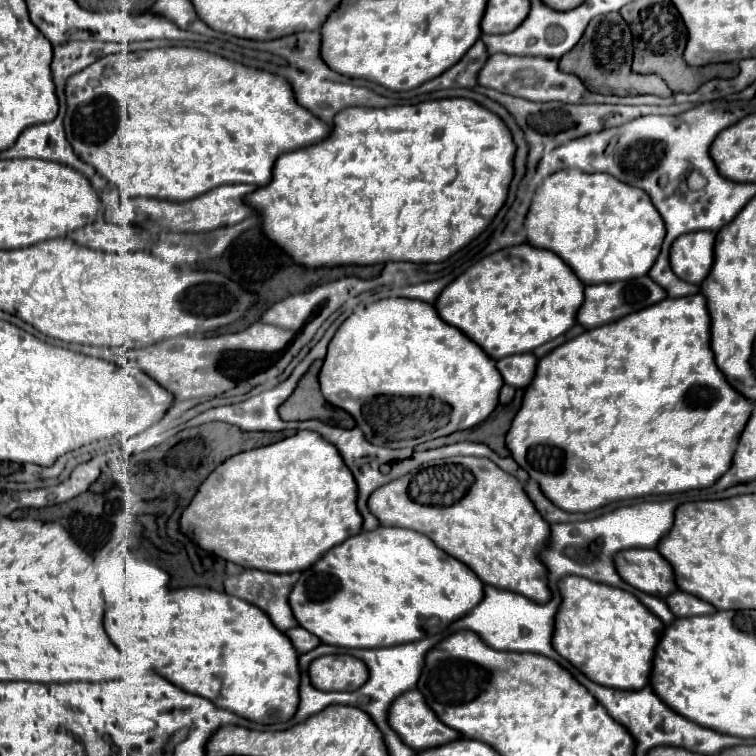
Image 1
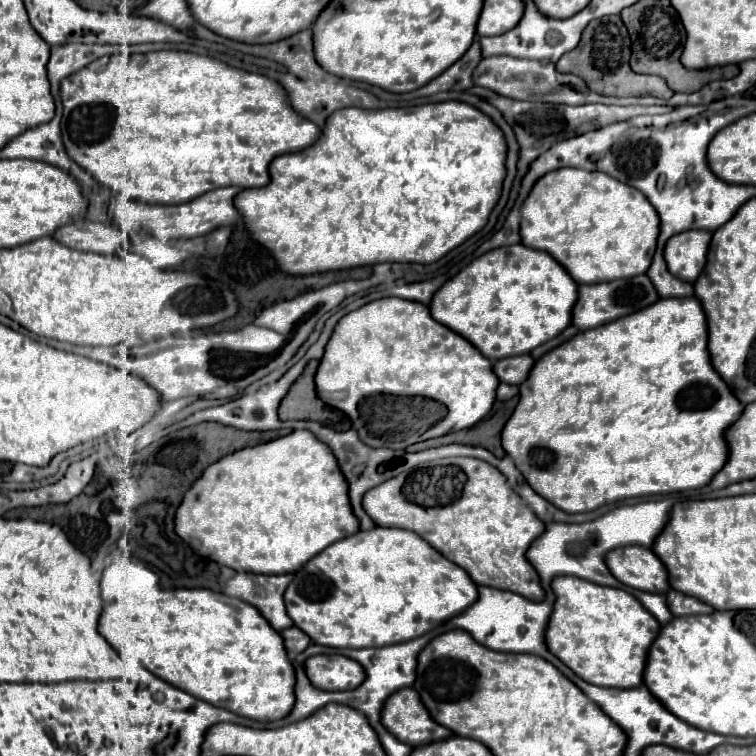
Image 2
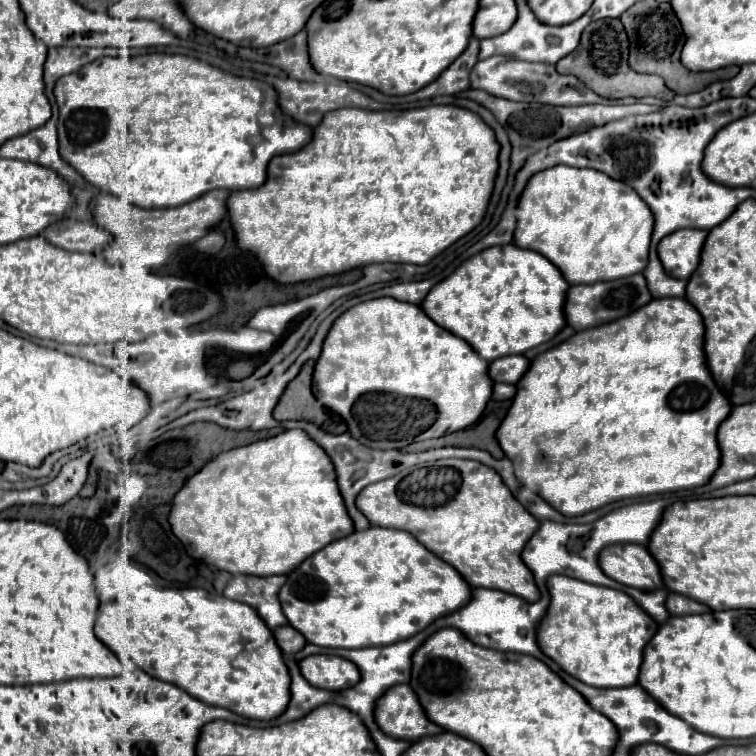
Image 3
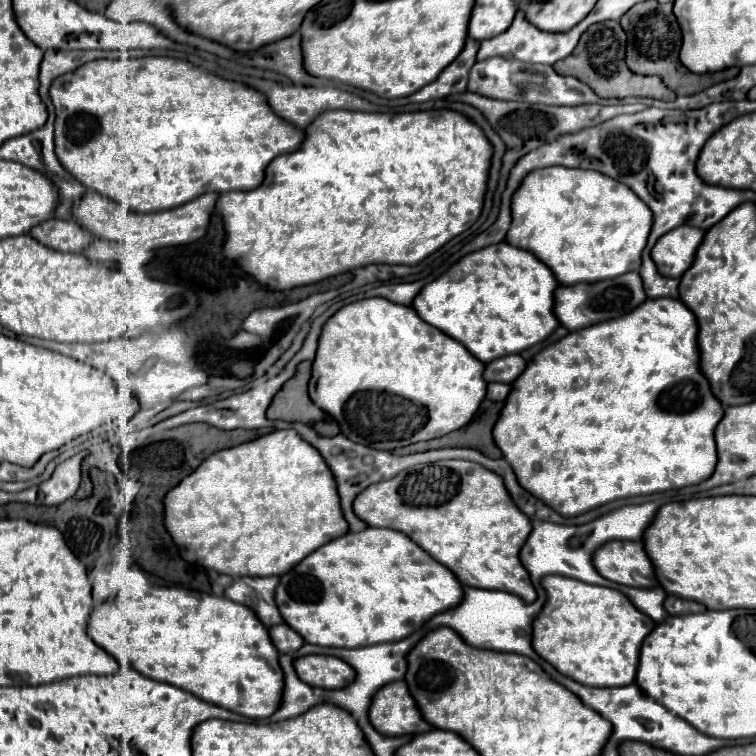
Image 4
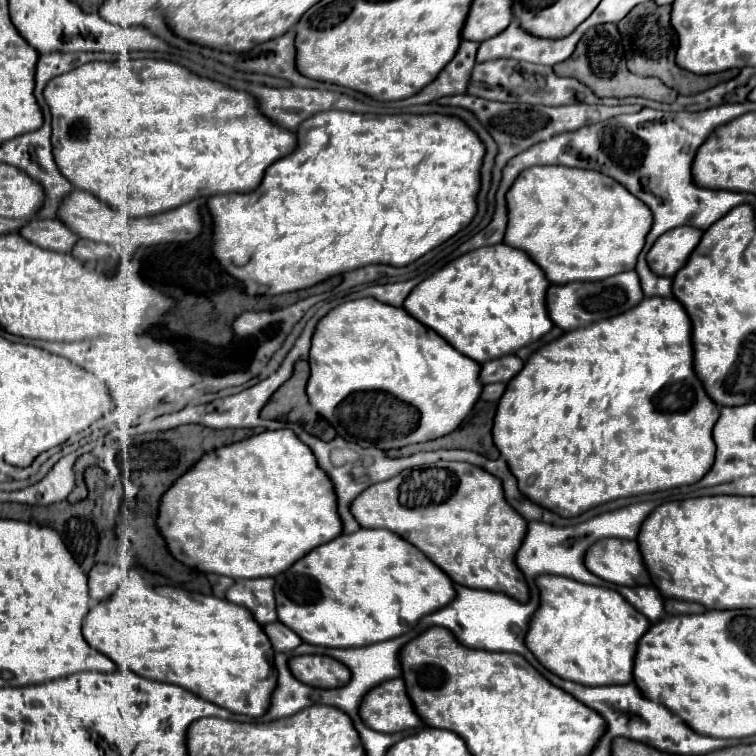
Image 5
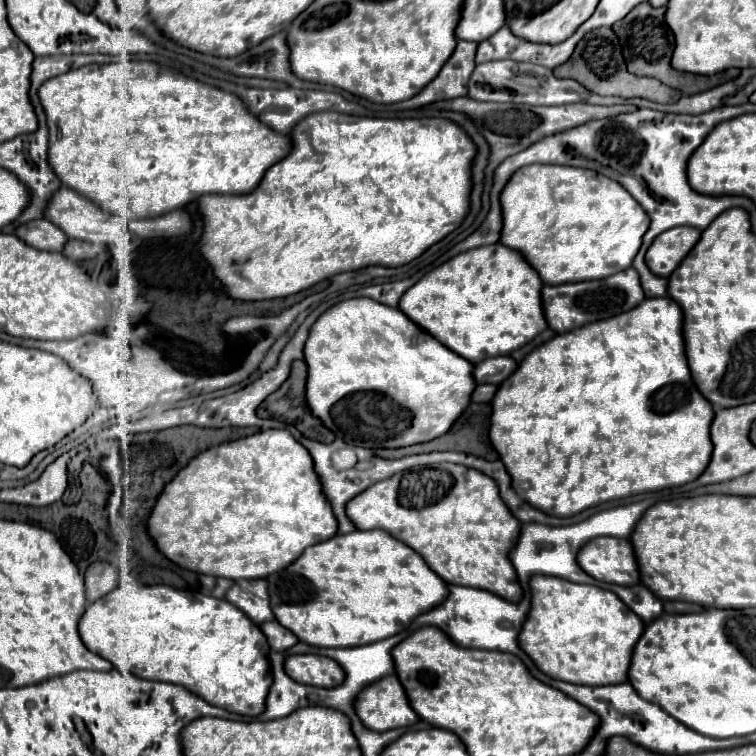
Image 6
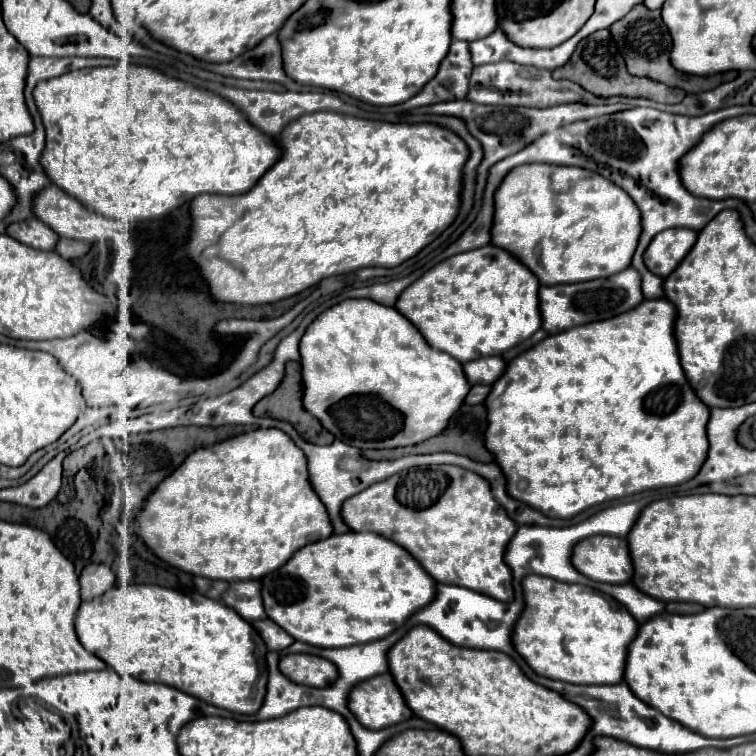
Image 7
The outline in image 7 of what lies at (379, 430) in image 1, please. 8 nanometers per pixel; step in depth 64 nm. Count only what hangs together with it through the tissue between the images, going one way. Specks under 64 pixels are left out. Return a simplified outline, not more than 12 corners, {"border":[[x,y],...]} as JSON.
{"border":[[374,300],[300,340],[304,408],[358,450],[440,434],[462,364]]}

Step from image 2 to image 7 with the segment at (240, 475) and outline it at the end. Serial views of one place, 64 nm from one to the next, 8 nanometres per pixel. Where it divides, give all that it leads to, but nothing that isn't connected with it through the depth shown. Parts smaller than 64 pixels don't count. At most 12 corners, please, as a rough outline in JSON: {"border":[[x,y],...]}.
{"border":[[278,428],[198,448],[128,520],[172,568],[262,578],[332,534]]}

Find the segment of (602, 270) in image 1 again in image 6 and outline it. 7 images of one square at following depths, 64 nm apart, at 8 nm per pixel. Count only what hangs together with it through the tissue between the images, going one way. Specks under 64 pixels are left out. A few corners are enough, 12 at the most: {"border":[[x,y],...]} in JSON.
{"border":[[520,168],[500,244],[544,284],[630,268],[646,212],[616,180]]}

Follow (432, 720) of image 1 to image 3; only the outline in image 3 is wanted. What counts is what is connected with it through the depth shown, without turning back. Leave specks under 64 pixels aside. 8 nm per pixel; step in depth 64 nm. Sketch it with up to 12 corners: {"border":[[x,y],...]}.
{"border":[[408,684],[378,698],[374,720],[410,742],[442,732]]}

